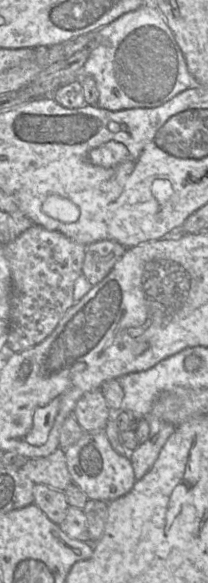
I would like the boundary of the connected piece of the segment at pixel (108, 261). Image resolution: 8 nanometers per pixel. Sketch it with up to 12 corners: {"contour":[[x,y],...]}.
{"contour":[[112,240],[85,246],[82,274],[102,281],[127,248]]}

